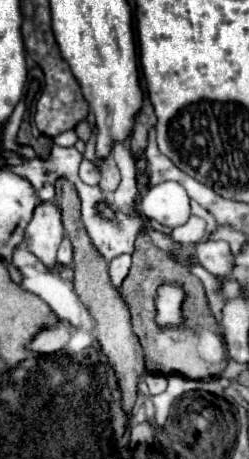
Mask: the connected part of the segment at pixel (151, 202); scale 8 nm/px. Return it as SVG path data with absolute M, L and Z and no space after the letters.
M175 182L151 186L141 202L141 208L149 220L155 220L167 228L177 228L185 224L191 214L189 196L185 188Z

